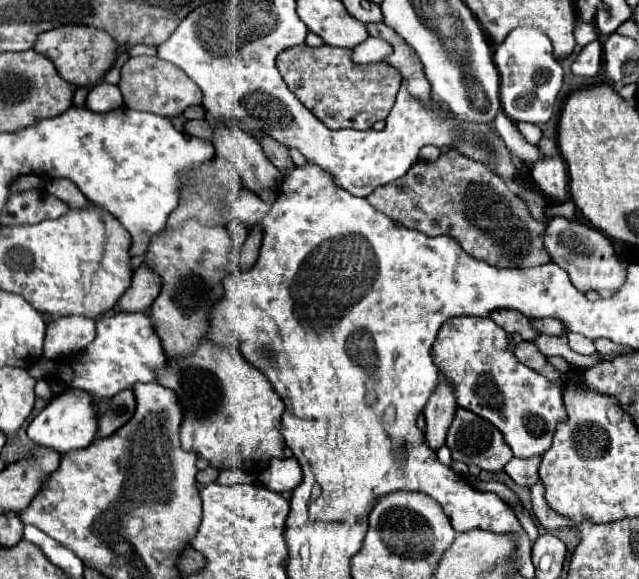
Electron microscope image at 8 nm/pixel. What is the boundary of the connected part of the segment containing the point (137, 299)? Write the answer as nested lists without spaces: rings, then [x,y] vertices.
[[[142,264],[134,276],[130,288],[124,292],[124,296],[114,306],[116,312],[148,312],[154,298],[160,292],[160,278],[152,270],[148,270],[146,264]]]

